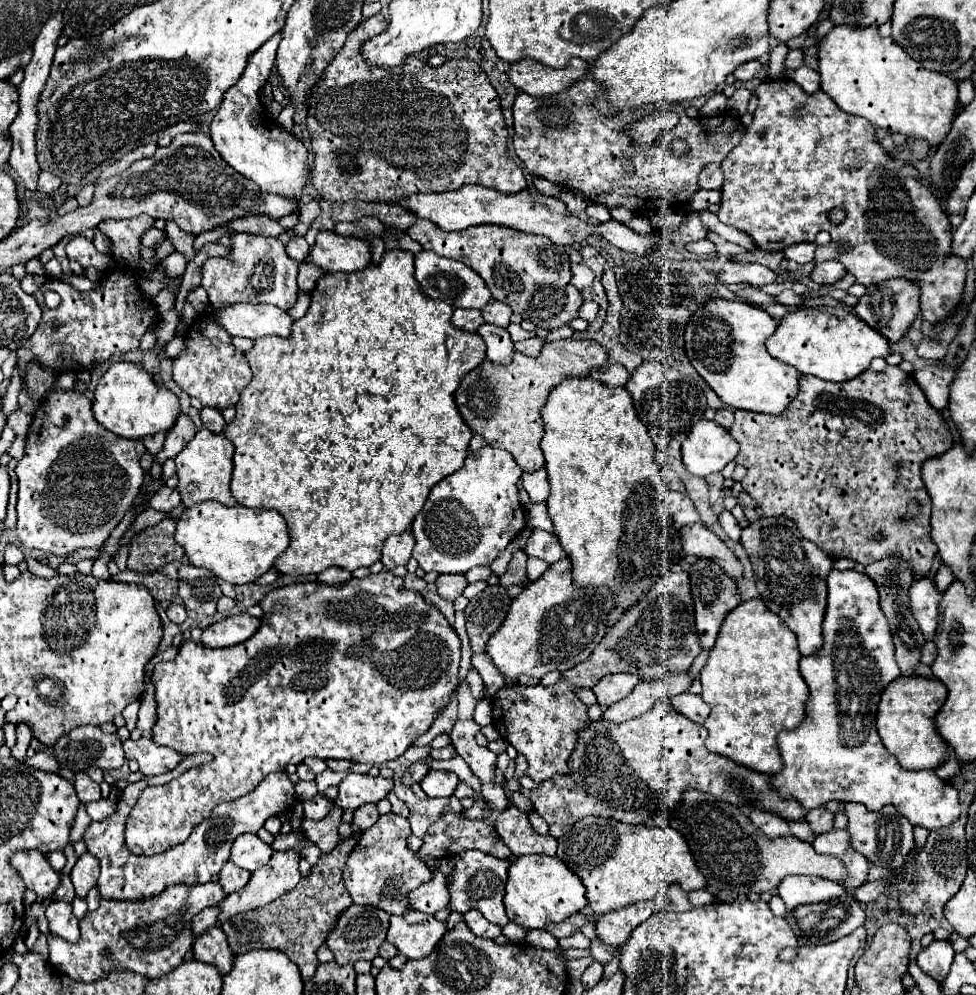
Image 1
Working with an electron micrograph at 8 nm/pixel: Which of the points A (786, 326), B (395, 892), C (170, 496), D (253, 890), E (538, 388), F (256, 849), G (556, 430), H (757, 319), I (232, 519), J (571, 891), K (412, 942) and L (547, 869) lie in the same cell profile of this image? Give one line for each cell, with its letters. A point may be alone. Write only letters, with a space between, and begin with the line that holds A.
A
B
C
D
E
F
G
H
I
J L
K

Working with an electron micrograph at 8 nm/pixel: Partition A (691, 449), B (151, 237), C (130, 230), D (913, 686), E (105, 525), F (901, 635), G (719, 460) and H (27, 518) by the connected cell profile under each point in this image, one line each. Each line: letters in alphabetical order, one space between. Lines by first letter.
A G
B
C
D
E H
F

